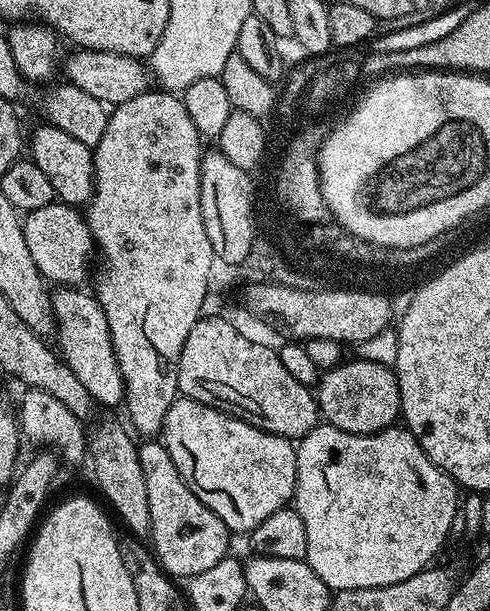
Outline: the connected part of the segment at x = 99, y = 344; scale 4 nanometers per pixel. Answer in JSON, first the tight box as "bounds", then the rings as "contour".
{"bounds":[51,286,123,408],"contour":[[[61,286],[56,289],[58,292],[51,296],[51,316],[57,319],[57,344],[56,351],[67,367],[78,376],[79,382],[88,390],[92,399],[99,405],[106,404],[113,408],[122,403],[123,385],[121,383],[121,373],[117,371],[117,365],[113,359],[111,345],[109,342],[109,327],[105,321],[105,315],[102,314],[100,306],[96,299],[85,292],[76,292],[78,289],[73,286]]]}

